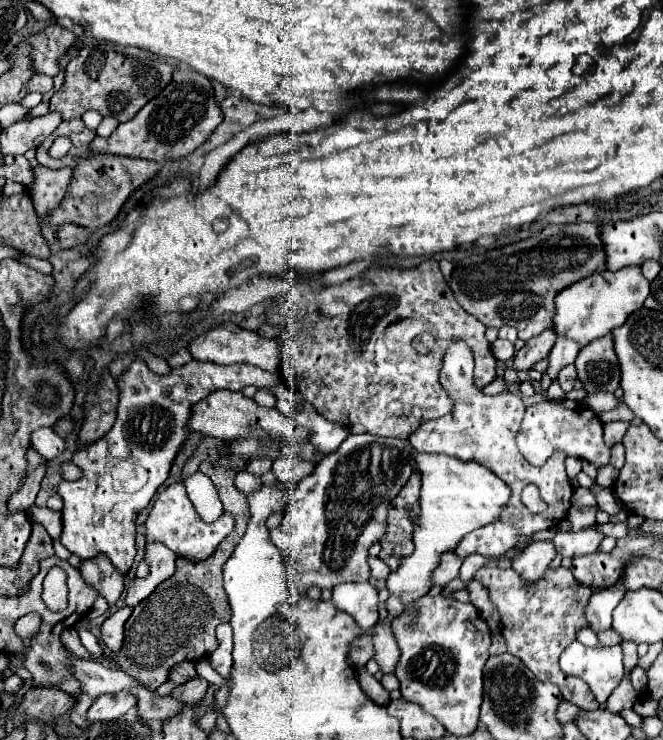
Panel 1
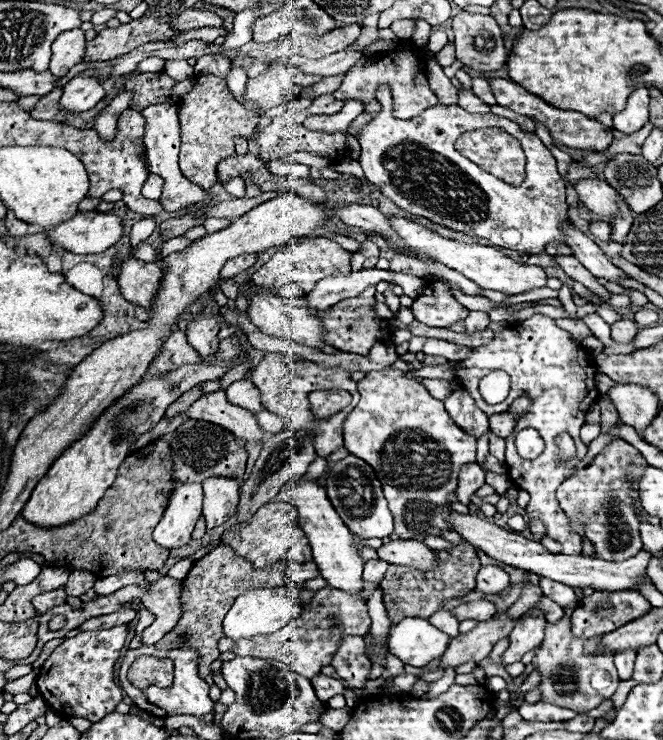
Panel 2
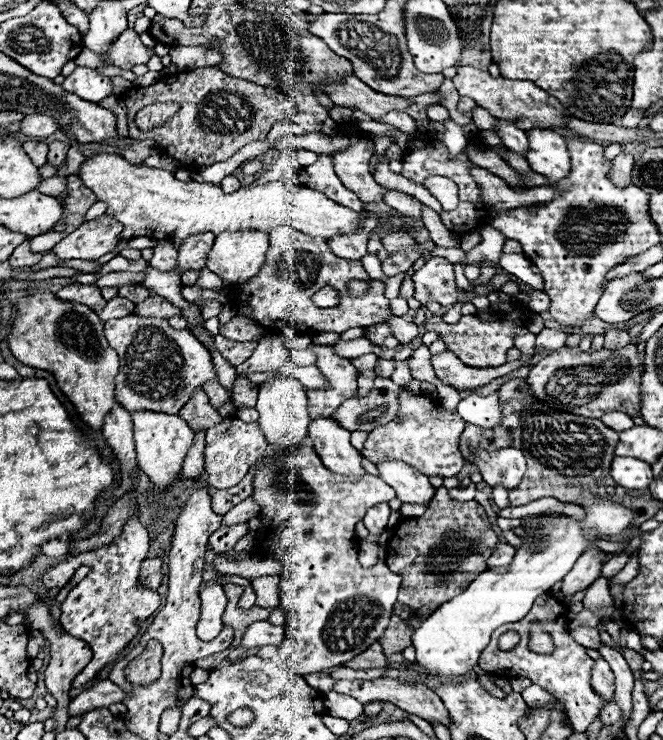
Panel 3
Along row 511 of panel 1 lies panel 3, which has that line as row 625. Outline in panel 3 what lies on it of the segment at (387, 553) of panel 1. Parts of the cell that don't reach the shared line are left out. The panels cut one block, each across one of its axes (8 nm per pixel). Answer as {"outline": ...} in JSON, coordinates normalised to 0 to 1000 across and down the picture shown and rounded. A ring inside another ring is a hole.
{"outline":[[[661,659],[649,686],[633,700],[609,700],[591,719],[585,730],[582,762],[591,773],[606,778],[606,792],[600,811],[594,816],[591,843],[579,851],[579,859],[570,865],[579,876],[579,884],[603,884],[615,876],[621,854],[670,814],[682,811],[724,776],[736,770],[736,751],[745,746],[751,724],[742,716],[742,708],[730,686],[718,678],[688,678],[676,670],[673,659]]]}

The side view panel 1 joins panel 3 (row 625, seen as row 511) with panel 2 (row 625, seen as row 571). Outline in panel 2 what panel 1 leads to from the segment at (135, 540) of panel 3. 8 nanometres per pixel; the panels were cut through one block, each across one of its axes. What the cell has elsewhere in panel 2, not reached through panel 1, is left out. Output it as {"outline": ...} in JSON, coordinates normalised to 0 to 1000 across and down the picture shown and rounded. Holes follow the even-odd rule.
{"outline":[[[193,843],[172,846],[166,851],[121,854],[112,862],[100,862],[63,897],[54,927],[75,959],[97,970],[121,968],[136,976],[148,976],[184,949],[184,932],[172,922],[172,897],[193,859]]]}

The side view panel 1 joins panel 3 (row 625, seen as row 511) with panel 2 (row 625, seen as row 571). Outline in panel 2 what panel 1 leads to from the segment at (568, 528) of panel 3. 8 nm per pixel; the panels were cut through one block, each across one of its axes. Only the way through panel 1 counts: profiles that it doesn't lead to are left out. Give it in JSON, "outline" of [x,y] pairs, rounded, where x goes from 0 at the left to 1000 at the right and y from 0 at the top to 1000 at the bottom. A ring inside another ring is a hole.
{"outline":[[[609,835],[588,849],[585,881],[609,897],[637,903],[664,889],[676,876],[679,859],[652,846],[643,835]]]}

